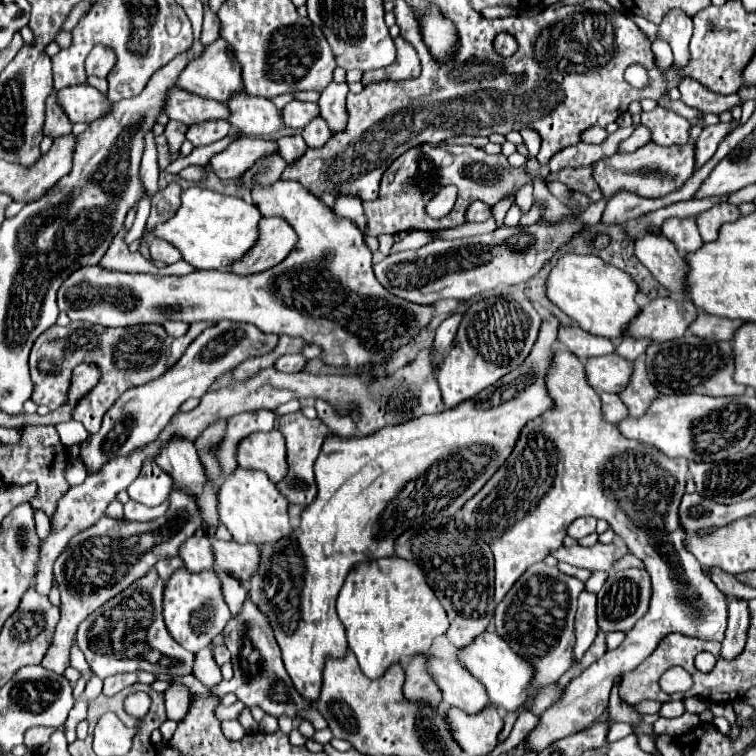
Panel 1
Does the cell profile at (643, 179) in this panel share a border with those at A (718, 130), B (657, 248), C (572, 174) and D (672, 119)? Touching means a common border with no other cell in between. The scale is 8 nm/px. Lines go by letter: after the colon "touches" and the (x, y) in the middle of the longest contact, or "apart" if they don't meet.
A: touches (694, 147)
B: apart
C: touches (595, 182)
D: touches (674, 143)

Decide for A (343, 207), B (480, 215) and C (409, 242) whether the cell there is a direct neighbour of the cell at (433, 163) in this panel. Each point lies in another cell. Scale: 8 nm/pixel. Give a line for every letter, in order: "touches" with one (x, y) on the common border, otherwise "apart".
A: touches (365, 217)
B: touches (473, 201)
C: touches (421, 230)

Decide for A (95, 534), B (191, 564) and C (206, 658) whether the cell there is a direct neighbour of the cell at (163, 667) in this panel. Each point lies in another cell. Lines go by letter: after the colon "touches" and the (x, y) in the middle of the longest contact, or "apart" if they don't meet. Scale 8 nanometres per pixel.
A: touches (108, 600)
B: apart
C: touches (193, 663)

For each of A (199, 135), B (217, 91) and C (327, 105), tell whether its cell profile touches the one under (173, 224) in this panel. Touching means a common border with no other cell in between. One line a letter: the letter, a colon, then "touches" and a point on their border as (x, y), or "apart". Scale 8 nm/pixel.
A: apart
B: apart
C: apart

